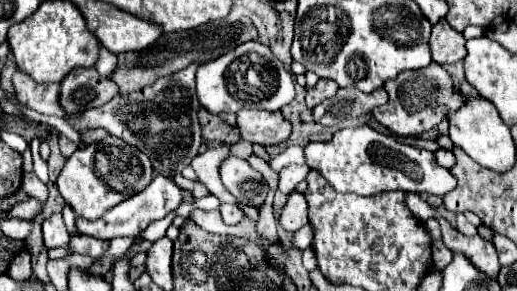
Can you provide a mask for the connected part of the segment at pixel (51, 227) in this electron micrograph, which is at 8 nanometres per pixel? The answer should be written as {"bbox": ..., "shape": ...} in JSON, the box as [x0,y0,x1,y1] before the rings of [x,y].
{"bbox":[43,213,71,249],"shape":[[[53,213],[49,219],[43,221],[43,241],[45,241],[47,249],[63,247],[69,243],[69,239],[71,239],[71,235],[63,223],[61,213]]]}

